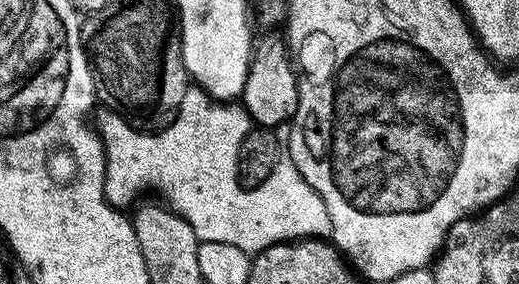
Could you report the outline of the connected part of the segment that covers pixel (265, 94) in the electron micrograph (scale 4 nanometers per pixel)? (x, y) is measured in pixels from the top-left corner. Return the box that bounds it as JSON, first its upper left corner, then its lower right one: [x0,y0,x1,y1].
[240,32,298,128]

